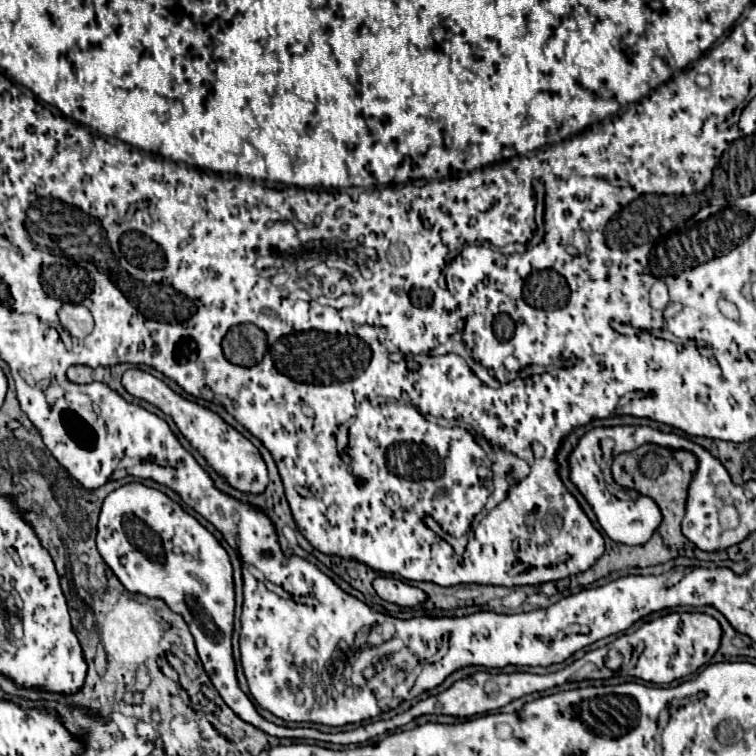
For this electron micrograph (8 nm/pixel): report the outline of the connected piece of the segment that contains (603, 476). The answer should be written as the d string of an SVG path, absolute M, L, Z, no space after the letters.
M601 427L601 429L591 429L589 433L585 433L581 437L581 441L577 443L577 447L573 449L569 463L571 463L571 481L577 485L577 489L581 491L581 495L587 499L587 503L591 505L591 509L597 515L599 525L603 527L603 531L619 541L619 543L627 543L627 545L637 545L637 543L645 543L653 531L657 529L657 525L661 523L661 511L655 505L655 501L651 501L649 497L643 497L635 491L627 491L621 485L617 485L611 477L609 465L603 465L603 451L601 451L601 441L603 439L613 439L615 447L613 447L613 455L621 453L621 441L625 441L625 445L629 445L631 449L637 449L637 445L633 445L637 441L637 437L633 437L633 429L645 429L645 427Z

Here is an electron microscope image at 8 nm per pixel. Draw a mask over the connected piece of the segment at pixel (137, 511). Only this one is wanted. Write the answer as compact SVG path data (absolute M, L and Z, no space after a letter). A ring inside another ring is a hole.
M127 483L109 493L99 513L97 549L127 591L159 597L169 605L169 609L183 615L195 637L197 653L211 683L223 701L233 709L233 713L243 721L279 739L315 739L341 745L367 741L364 726L349 732L331 734L307 727L279 727L271 721L265 721L257 713L249 697L239 689L235 677L235 660L231 653L235 591L229 555L219 545L219 541L203 525L197 523L195 517L185 513L181 505L169 499L163 491L143 483Z

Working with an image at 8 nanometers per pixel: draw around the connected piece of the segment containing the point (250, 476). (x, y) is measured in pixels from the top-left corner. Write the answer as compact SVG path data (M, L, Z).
M129 369L123 373L121 379L123 387L127 389L127 393L131 393L137 399L145 399L151 405L159 407L163 413L171 415L173 421L177 423L179 431L187 437L187 441L207 459L207 463L229 481L231 487L239 489L239 491L247 491L247 493L261 493L267 485L267 467L265 461L261 459L261 453L257 451L257 447L243 437L239 431L235 431L231 425L227 425L215 411L201 407L195 401L189 401L185 397L181 397L179 393L175 393L173 389L169 389L161 379L153 377L147 371L139 371L139 369Z

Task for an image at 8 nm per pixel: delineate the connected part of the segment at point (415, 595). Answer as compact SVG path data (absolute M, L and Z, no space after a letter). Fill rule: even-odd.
M375 577L373 589L377 595L389 603L401 605L401 607L413 607L421 601L425 601L425 593L409 583L403 583L395 577Z

